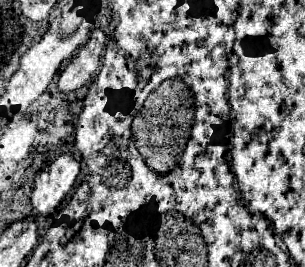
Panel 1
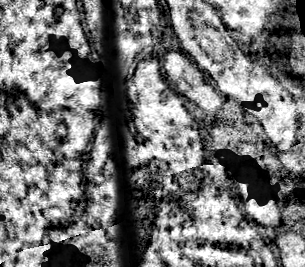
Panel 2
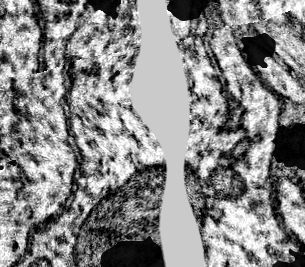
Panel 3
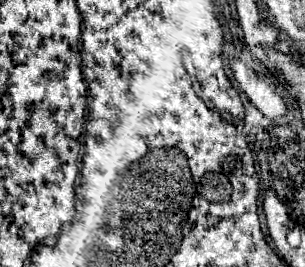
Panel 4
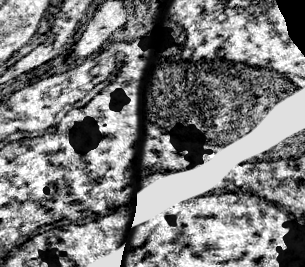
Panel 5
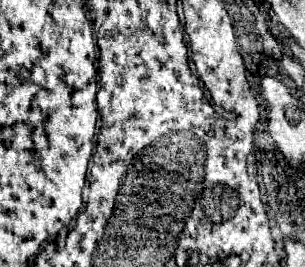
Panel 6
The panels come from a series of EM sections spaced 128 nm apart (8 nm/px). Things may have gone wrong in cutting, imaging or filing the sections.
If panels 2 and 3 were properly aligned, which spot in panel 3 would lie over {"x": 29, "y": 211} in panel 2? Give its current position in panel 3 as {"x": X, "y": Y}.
{"x": 18, "y": 204}

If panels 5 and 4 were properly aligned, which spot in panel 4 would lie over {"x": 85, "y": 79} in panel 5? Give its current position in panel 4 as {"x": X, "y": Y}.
{"x": 218, "y": 74}

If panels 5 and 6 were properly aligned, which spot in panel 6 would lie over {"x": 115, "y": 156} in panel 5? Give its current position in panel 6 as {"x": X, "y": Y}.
{"x": 135, "y": 82}

